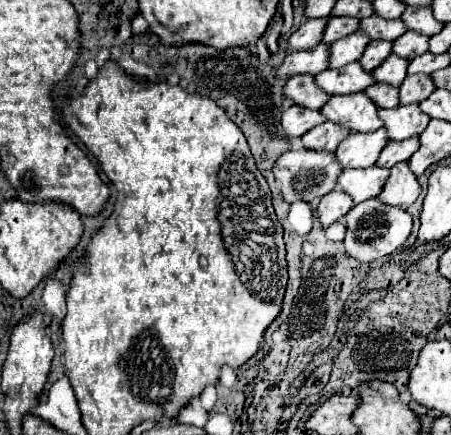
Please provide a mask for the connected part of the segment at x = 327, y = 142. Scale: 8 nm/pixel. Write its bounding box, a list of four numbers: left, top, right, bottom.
[300,123,348,153]

